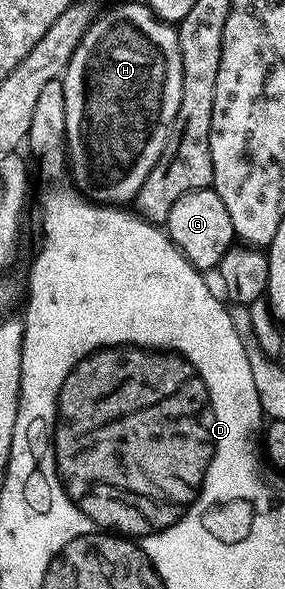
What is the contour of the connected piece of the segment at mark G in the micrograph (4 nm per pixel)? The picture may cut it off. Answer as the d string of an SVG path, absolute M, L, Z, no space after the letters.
M213 189L185 193L185 197L181 197L181 201L177 201L169 212L165 230L175 242L175 248L201 273L214 272L221 257L225 257L237 239L233 221L229 221L229 212L225 209L225 201L221 201Z

